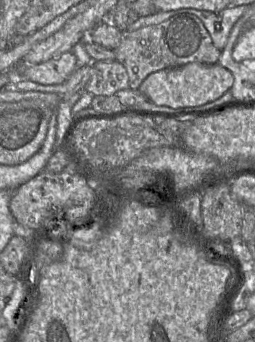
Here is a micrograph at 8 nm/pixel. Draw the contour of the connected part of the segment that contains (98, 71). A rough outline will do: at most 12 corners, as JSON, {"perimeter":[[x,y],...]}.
{"perimeter":[[93,61],[85,91],[108,96],[129,88],[124,65]]}

